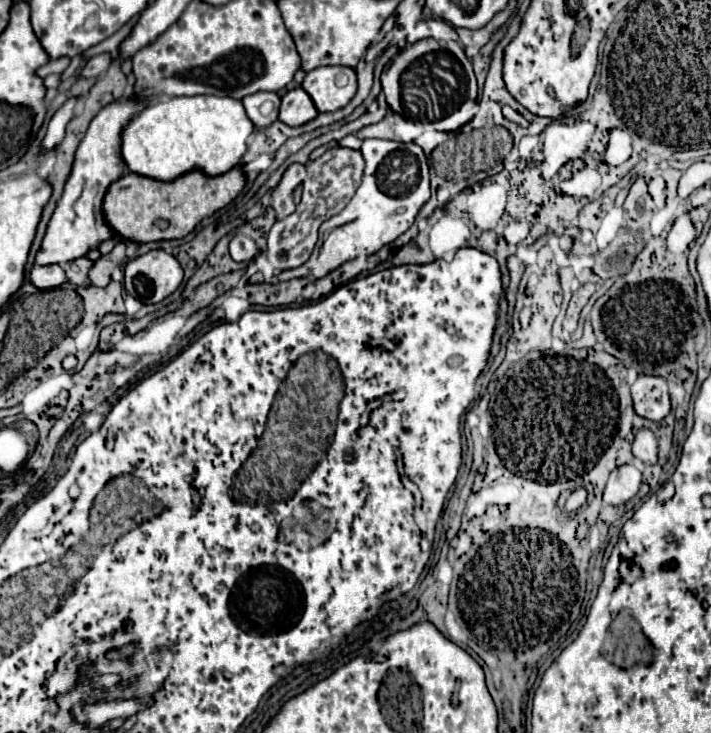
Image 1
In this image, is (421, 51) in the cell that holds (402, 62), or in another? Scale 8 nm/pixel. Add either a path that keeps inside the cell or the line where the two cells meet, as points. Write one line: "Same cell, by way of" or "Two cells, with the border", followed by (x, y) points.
Same cell, by way of (411, 56)

